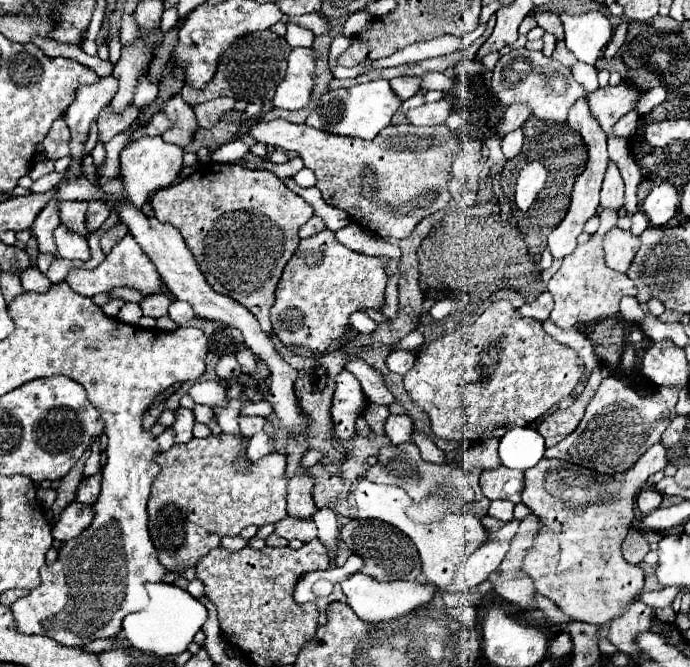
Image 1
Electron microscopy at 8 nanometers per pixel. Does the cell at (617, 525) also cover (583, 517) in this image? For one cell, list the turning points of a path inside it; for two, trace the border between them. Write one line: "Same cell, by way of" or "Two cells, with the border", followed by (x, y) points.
Same cell, by way of (600, 519)

